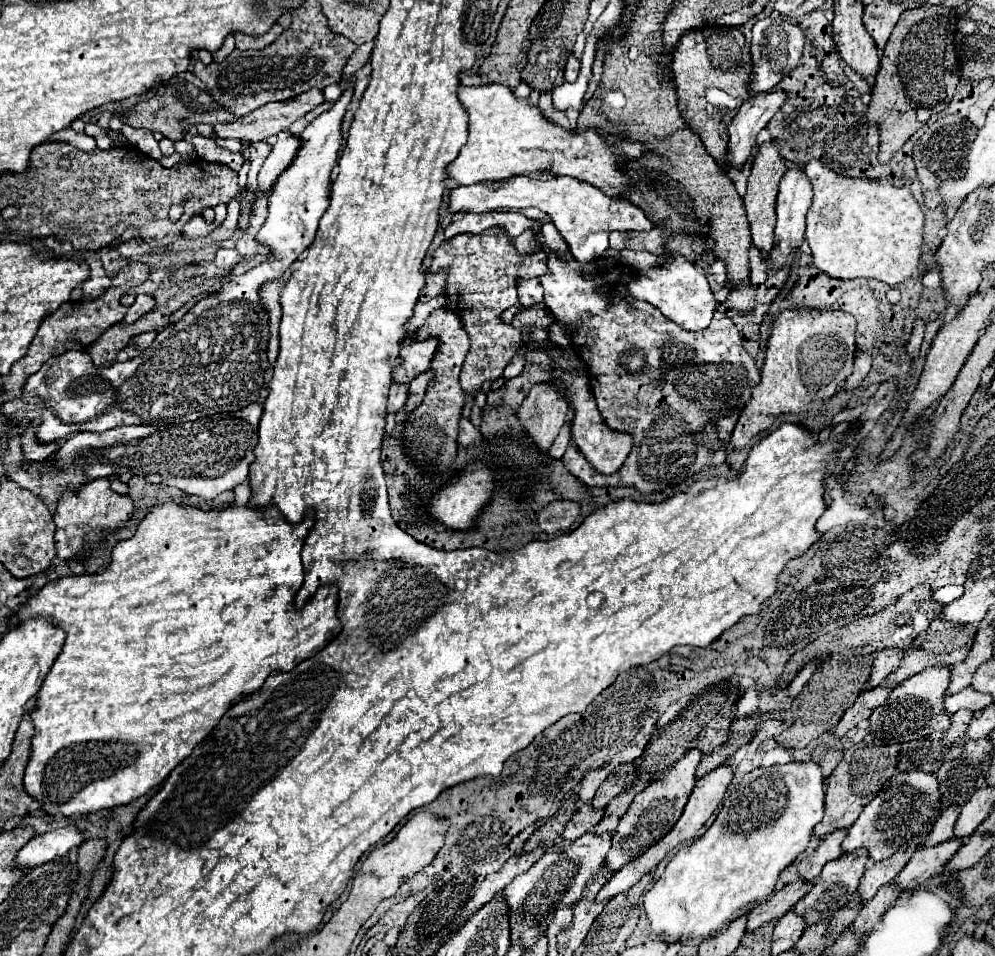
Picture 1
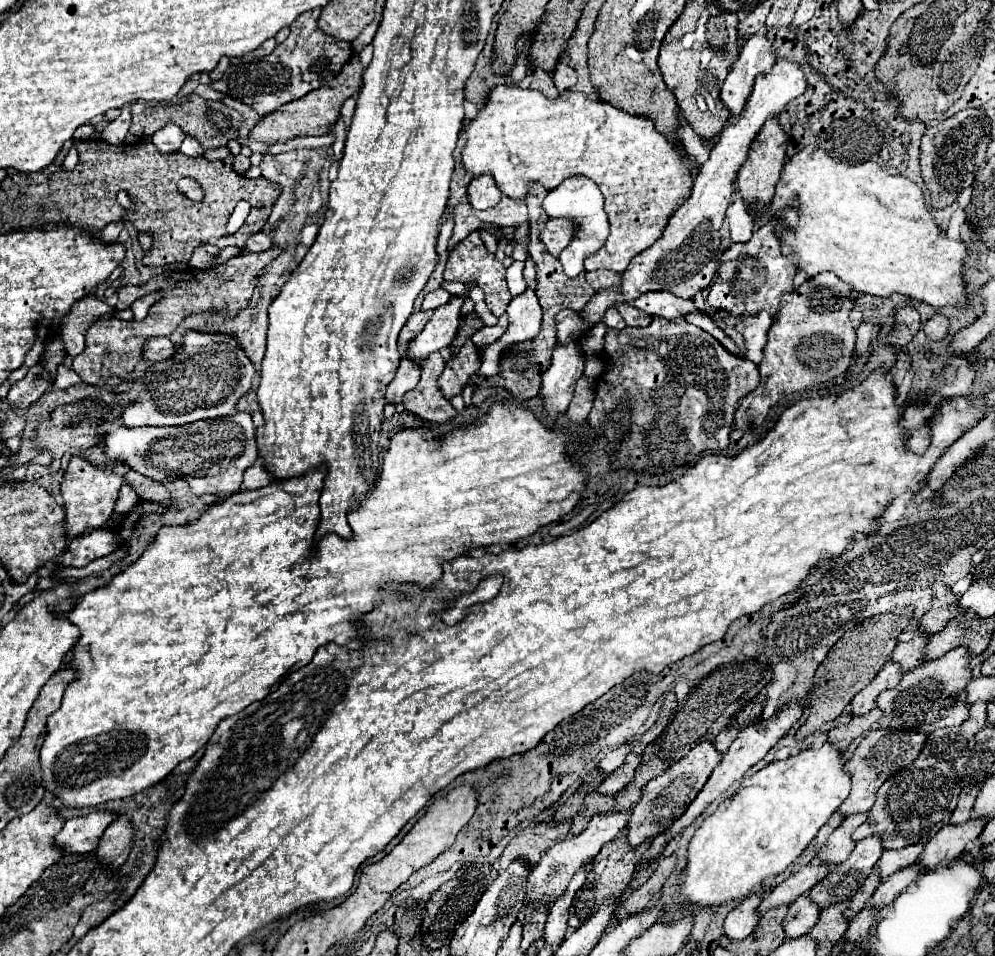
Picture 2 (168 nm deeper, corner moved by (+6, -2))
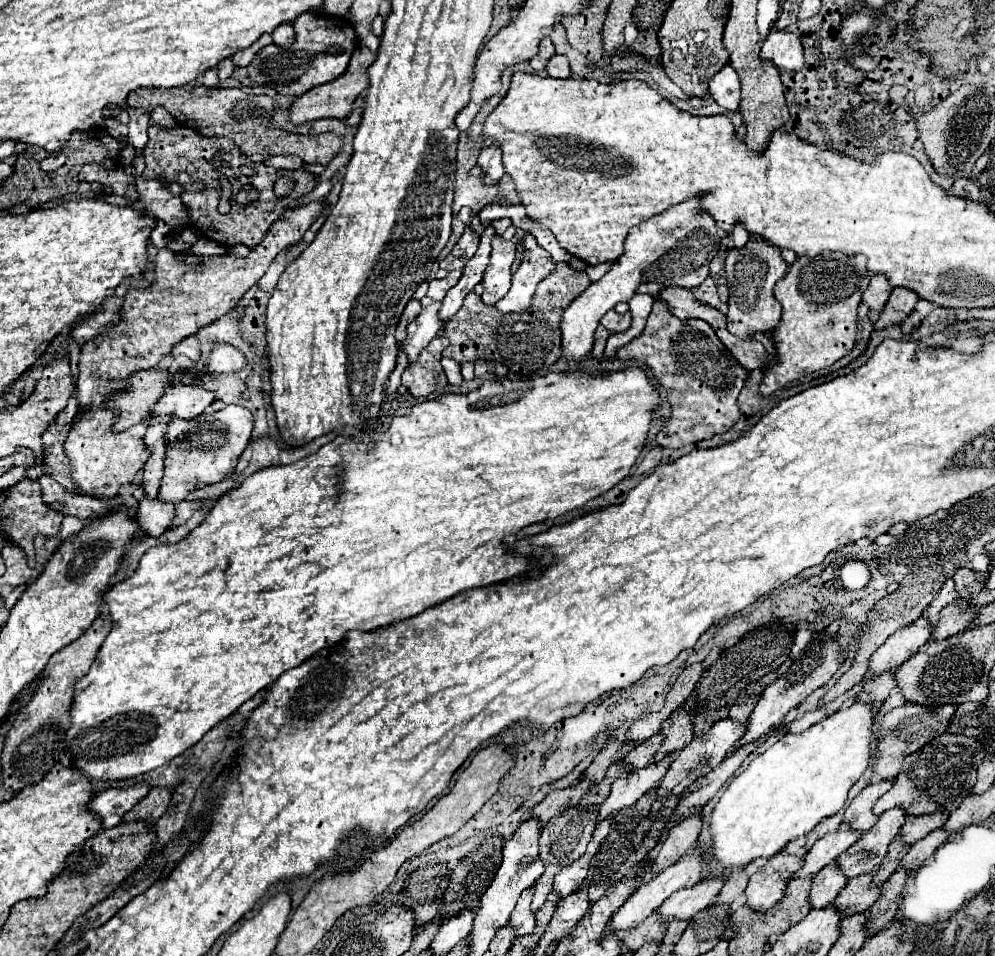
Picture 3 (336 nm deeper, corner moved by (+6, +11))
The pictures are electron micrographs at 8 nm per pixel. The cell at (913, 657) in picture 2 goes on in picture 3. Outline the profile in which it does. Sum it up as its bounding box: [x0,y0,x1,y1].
[929,599,975,641]

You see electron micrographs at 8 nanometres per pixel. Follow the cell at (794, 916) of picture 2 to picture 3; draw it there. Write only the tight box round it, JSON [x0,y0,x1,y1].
[809,863,847,909]

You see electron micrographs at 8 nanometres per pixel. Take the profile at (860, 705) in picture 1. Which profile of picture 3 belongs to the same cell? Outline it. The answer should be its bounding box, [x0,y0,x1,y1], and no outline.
[869,617,931,679]

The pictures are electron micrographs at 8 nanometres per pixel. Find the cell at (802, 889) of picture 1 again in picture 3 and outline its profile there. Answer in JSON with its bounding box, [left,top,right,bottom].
[791,823,861,879]

